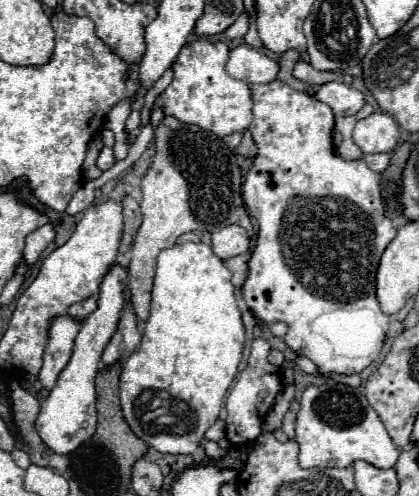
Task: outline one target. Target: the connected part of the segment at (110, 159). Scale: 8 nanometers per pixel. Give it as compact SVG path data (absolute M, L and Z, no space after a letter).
M102 148L100 156L98 156L98 162L96 162L98 168L100 168L100 170L108 170L108 168L114 166L114 162L116 162L114 150L112 150L112 148Z

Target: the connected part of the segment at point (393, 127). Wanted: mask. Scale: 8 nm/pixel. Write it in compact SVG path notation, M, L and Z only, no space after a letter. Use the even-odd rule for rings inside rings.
M374 112L356 122L352 138L364 154L394 152L394 148L400 144L400 128L390 114Z

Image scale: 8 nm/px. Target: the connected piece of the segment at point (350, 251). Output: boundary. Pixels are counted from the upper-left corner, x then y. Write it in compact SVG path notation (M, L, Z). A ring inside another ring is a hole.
M276 80L276 82L270 82L270 84L252 84L250 90L252 90L252 102L254 102L254 108L252 108L254 120L252 120L248 130L250 130L252 138L254 138L254 142L256 142L256 146L258 146L258 154L254 158L252 168L246 174L244 188L242 188L242 198L244 198L248 214L258 220L258 236L256 236L256 244L254 244L256 248L252 248L252 254L250 254L250 260L248 260L248 274L246 274L246 280L242 284L244 302L252 310L252 314L258 320L266 322L266 324L284 322L288 326L288 332L284 336L286 346L296 356L310 358L320 368L322 374L328 374L328 372L358 374L364 368L368 368L380 356L384 338L388 334L388 324L390 324L390 318L380 310L380 304L378 304L378 298L376 298L376 270L378 270L378 262L380 262L380 256L386 250L388 242L392 242L392 238L396 236L396 230L394 230L392 222L384 214L384 204L382 204L382 194L380 194L380 178L382 178L382 174L370 170L362 160L348 162L348 160L344 160L344 158L340 158L336 154L334 142L332 142L334 114L324 102L320 102L320 100L316 100L316 98L304 94L304 92L292 90L282 80ZM300 198L306 198L308 204L304 202L304 206L302 206L302 204L294 202L294 200L300 200Z

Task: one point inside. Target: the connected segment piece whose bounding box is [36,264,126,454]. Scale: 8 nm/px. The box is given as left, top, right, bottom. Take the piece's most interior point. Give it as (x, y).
(67, 418)

